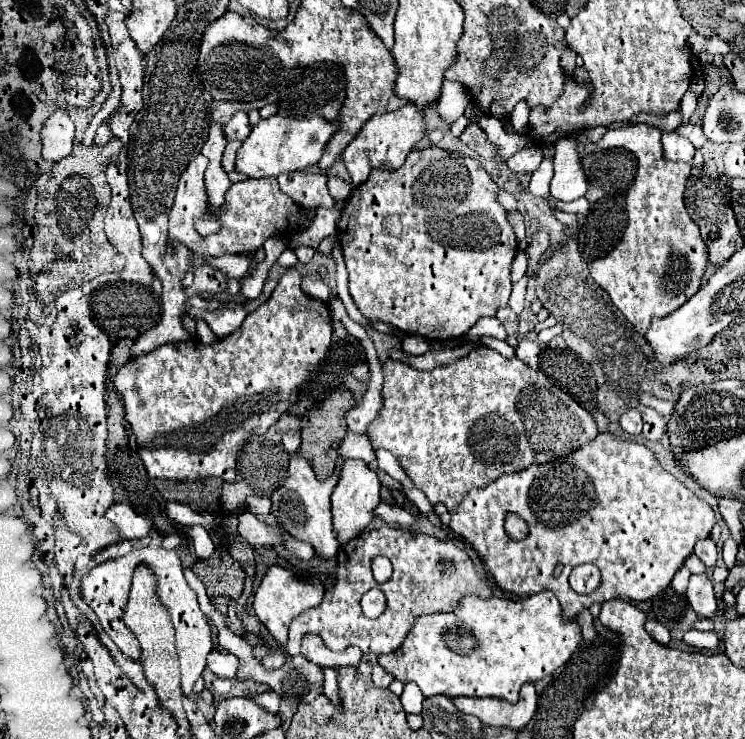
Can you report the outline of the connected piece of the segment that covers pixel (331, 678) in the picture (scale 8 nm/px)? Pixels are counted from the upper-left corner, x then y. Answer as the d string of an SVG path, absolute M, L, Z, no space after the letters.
M322 668L324 672L324 694L330 698L330 700L336 700L336 670L334 668Z

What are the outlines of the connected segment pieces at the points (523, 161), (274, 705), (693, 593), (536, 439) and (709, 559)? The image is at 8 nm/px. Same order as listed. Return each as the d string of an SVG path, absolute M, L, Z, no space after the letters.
M532 147L524 148L520 152L517 152L506 162L506 164L514 172L533 173L542 160L543 154L541 149Z
M268 690L268 692L264 692L264 694L260 694L260 696L256 696L254 700L258 700L264 708L270 708L270 712L276 712L278 710L278 706L280 706L280 694L276 694L274 690Z
M706 574L690 576L686 598L688 598L690 606L696 610L696 614L700 614L702 618L714 616L717 603L712 582L706 578Z
M476 348L456 364L430 372L398 360L388 360L382 370L382 410L366 434L374 450L386 448L396 456L402 470L428 496L432 506L442 502L448 512L454 512L470 490L486 488L500 476L520 472L532 464L564 458L598 434L590 412L562 392L544 372L534 372L522 360L508 360L490 348Z
M710 538L698 540L698 542L696 542L696 548L694 548L694 554L696 554L706 566L714 566L714 562L718 560L718 548L716 548L714 540L710 540Z

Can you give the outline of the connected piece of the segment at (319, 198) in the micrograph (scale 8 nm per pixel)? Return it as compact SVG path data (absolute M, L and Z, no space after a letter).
M290 172L278 176L280 190L304 208L334 208L334 198L328 194L326 176L316 172Z

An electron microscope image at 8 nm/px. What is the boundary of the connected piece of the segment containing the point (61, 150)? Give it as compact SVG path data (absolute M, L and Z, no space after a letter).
M56 110L42 128L42 158L48 162L60 162L72 152L76 142L74 138L74 124L66 110Z

